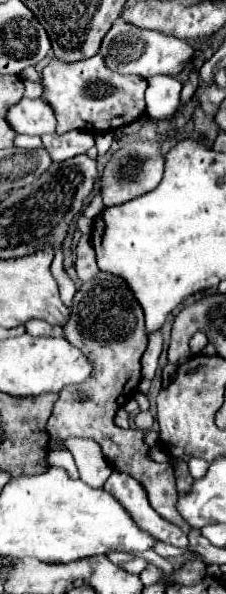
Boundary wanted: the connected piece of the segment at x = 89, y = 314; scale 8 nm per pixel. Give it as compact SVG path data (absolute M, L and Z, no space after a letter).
M98 272L92 280L84 282L72 300L72 316L64 326L64 332L70 344L80 348L94 364L94 376L80 386L70 386L60 392L60 398L54 404L52 416L46 424L50 440L54 440L50 442L48 450L66 450L60 442L72 436L92 438L100 444L108 464L112 464L114 470L138 478L150 496L152 508L188 534L190 524L176 510L178 494L172 464L158 464L150 458L150 446L144 442L144 430L122 430L114 424L114 414L128 402L132 390L138 390L142 378L140 358L148 346L144 312L126 280L110 272Z

